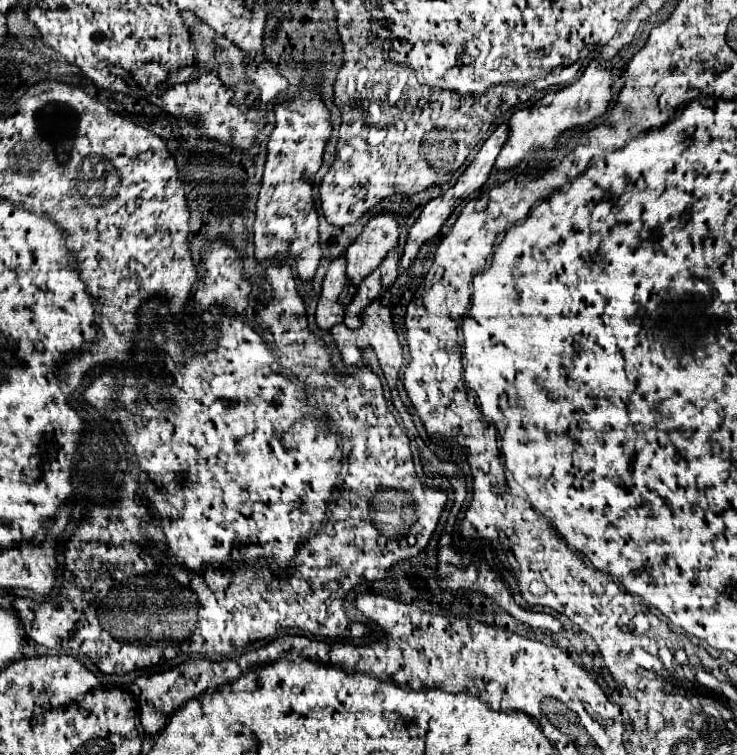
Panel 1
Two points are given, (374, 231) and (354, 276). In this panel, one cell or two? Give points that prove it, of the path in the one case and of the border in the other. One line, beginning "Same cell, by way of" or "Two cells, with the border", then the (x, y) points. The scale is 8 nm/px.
Same cell, by way of (361, 251)

